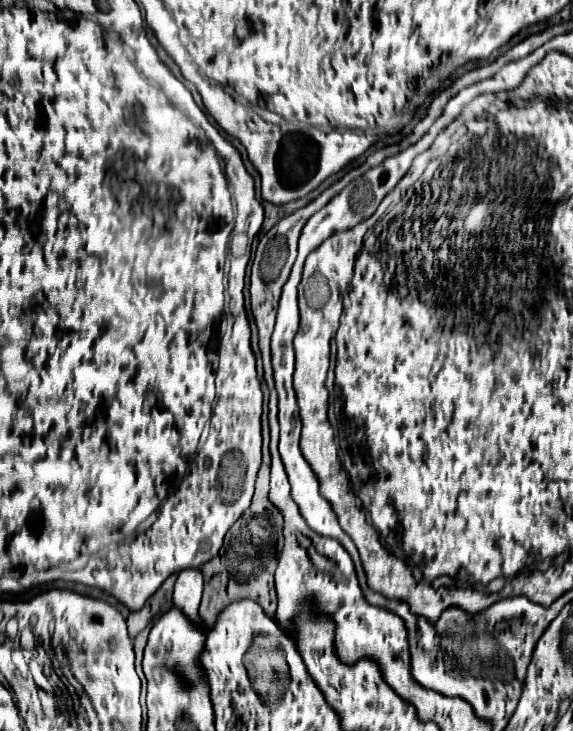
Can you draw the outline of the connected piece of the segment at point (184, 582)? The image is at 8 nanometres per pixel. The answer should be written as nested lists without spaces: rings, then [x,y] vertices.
[[[189,568],[181,570],[179,578],[175,582],[173,602],[177,608],[183,608],[183,612],[191,618],[201,622],[198,614],[198,606],[201,603],[204,588],[204,578],[200,569]]]

